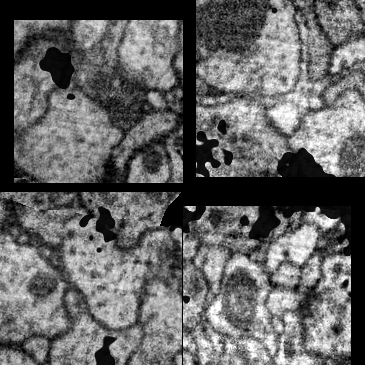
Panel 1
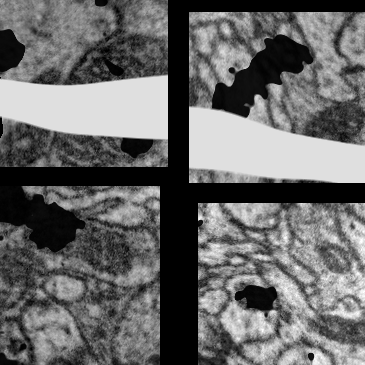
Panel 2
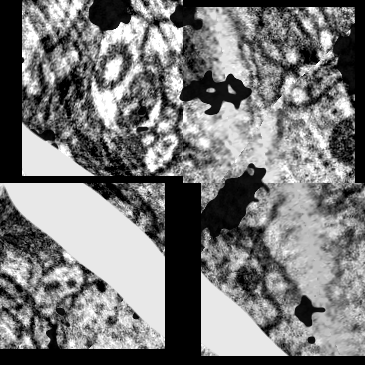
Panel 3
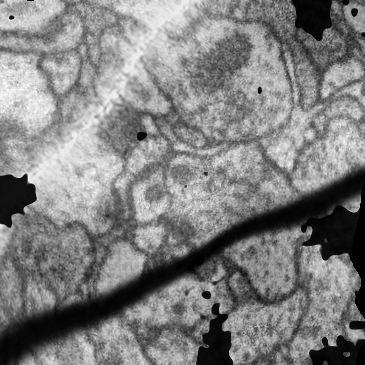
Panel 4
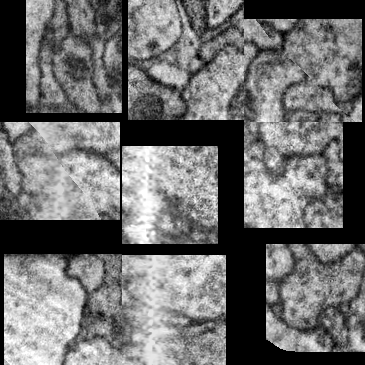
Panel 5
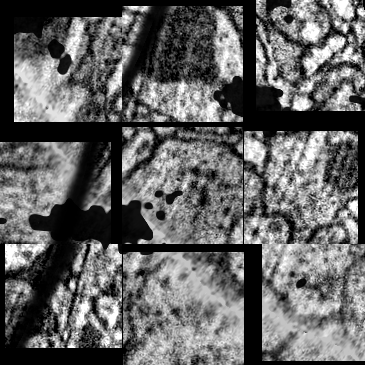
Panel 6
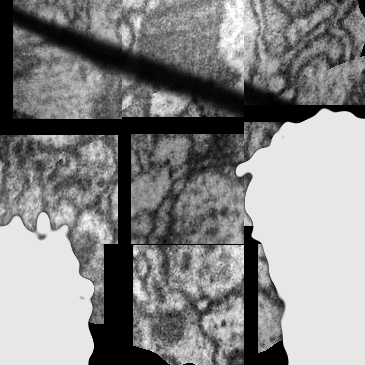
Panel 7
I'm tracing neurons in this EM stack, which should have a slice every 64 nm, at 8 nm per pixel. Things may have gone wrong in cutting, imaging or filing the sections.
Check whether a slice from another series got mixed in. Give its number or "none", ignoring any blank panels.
2

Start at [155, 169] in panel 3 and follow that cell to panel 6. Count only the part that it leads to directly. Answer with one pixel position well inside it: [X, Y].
[138, 150]

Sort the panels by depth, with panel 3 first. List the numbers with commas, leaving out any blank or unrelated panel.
3, 6, 7, 1, 4, 5

